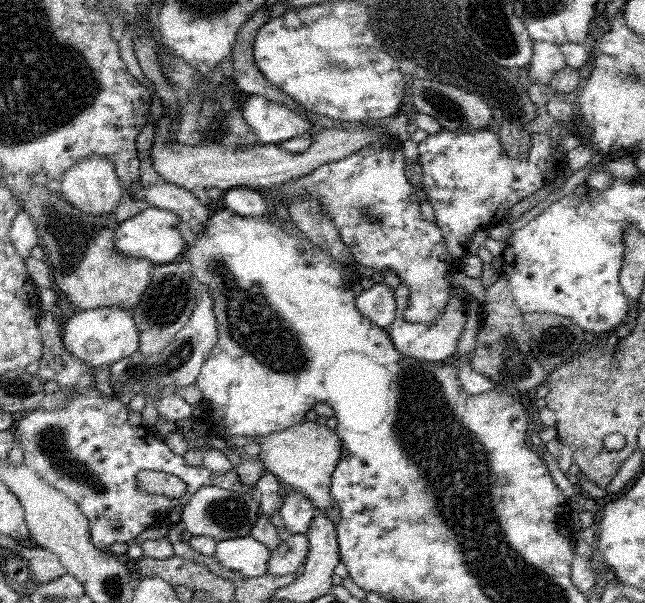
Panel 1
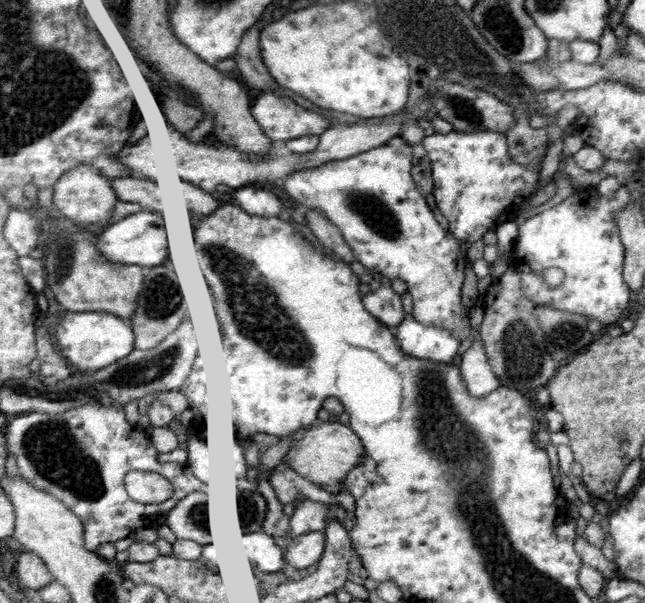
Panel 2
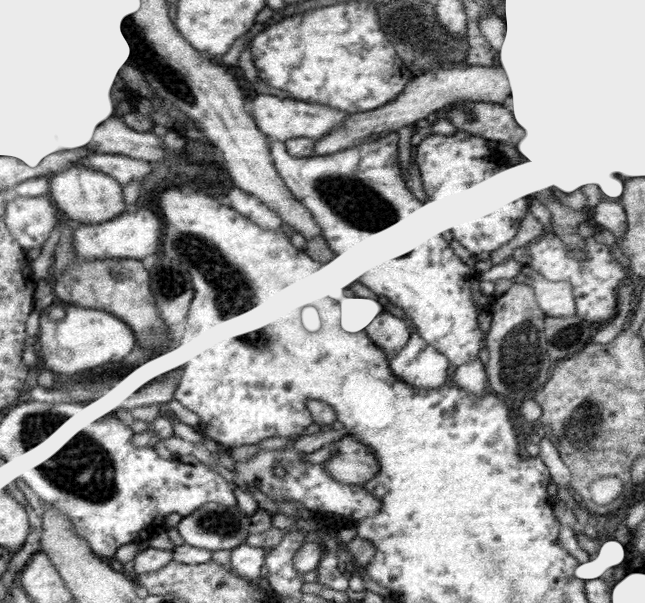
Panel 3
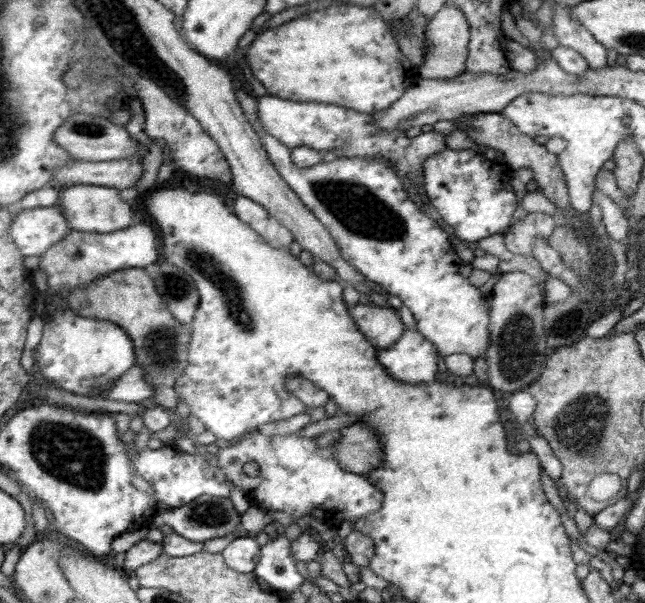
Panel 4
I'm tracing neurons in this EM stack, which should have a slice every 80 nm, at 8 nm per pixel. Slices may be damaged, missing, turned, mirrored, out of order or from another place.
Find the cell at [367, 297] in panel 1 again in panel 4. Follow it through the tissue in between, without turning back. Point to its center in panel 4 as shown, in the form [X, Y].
[382, 328]

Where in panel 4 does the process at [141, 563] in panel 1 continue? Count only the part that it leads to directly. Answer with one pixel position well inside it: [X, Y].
[230, 602]

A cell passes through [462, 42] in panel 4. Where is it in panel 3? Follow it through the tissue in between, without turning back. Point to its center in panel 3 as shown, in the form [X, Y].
[451, 15]

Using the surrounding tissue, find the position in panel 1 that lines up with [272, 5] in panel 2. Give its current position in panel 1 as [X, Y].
[267, 6]

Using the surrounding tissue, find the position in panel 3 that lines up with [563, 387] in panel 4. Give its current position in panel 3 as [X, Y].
[566, 391]

